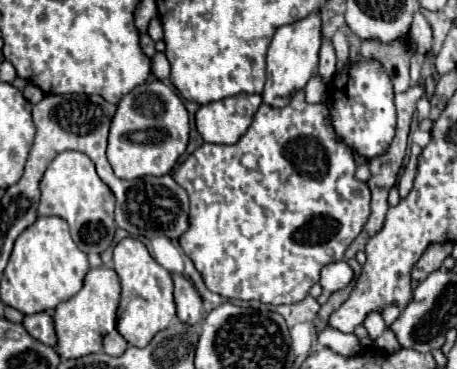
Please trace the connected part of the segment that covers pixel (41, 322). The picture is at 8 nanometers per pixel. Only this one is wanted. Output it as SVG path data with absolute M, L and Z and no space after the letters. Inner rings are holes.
M38 312L32 316L24 316L24 328L26 332L40 340L46 346L56 346L56 332L54 332L54 322L50 312Z

